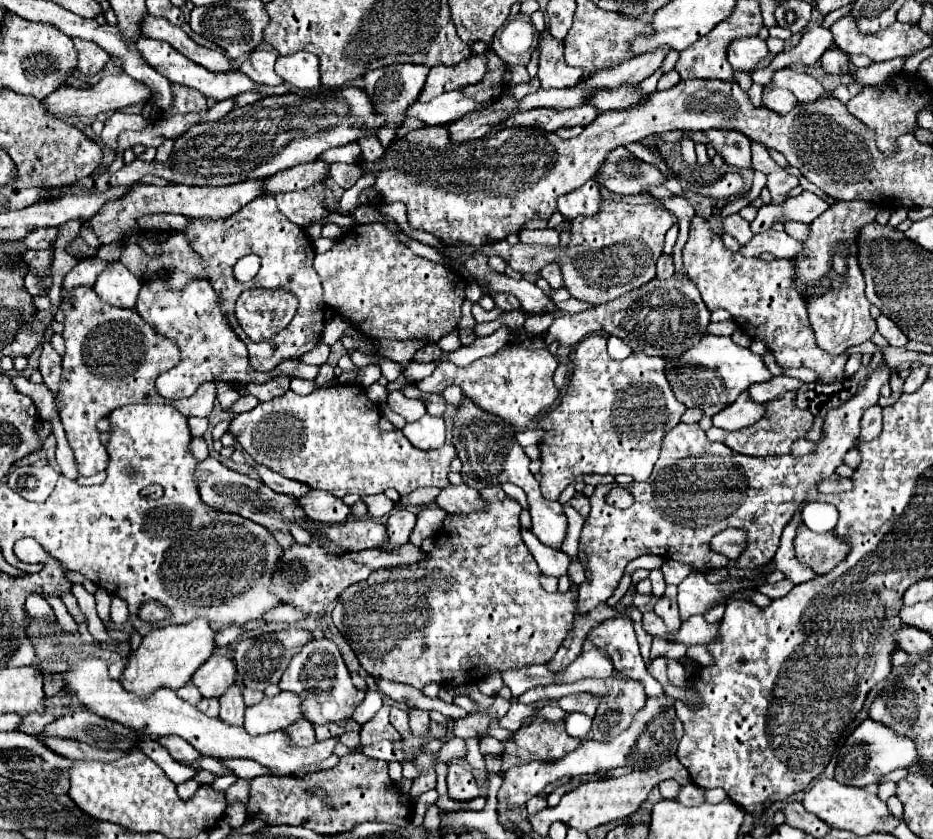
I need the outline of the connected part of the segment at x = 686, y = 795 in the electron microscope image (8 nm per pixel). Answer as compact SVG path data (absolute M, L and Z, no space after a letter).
M687 783L687 785L681 787L681 791L677 795L677 801L683 803L683 805L687 805L687 807L691 807L691 805L703 803L703 793L705 791L701 787L697 787L695 783Z

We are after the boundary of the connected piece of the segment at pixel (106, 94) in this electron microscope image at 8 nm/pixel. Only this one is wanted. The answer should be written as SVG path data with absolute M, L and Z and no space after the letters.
M111 73L103 75L99 83L95 83L89 89L73 89L73 87L59 87L55 93L51 93L43 103L45 109L53 117L69 117L69 115L99 115L99 113L111 113L127 105L143 105L153 97L151 89L145 87L145 83L131 79L125 73Z

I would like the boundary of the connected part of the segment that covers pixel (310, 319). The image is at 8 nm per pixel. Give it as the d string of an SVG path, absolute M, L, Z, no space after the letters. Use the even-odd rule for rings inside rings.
M271 195L257 197L251 203L247 203L237 215L231 215L223 221L207 221L207 219L191 219L191 223L185 227L189 241L193 243L193 249L209 263L209 283L221 297L223 311L227 313L227 319L233 327L233 331L243 339L243 343L249 349L249 363L253 369L261 373L273 371L279 363L285 359L300 358L303 353L311 351L319 339L325 325L325 301L321 291L321 281L317 271L313 269L313 257L315 249L305 231L289 221L275 205L275 199ZM255 253L261 257L261 269L259 275L253 277L249 283L239 283L233 277L233 265L249 255ZM247 289L283 289L287 293L293 293L299 299L297 313L293 321L279 331L271 341L265 343L253 343L245 331L241 331L241 325L235 319L235 301L237 297Z

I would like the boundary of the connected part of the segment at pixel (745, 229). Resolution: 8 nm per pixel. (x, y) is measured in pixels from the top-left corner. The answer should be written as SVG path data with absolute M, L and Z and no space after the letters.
M729 215L729 217L725 217L725 219L723 219L723 231L729 233L729 235L733 235L733 237L739 241L739 245L749 243L751 237L753 237L753 233L751 233L751 229L749 229L749 223L747 223L745 219L741 219L739 215Z

